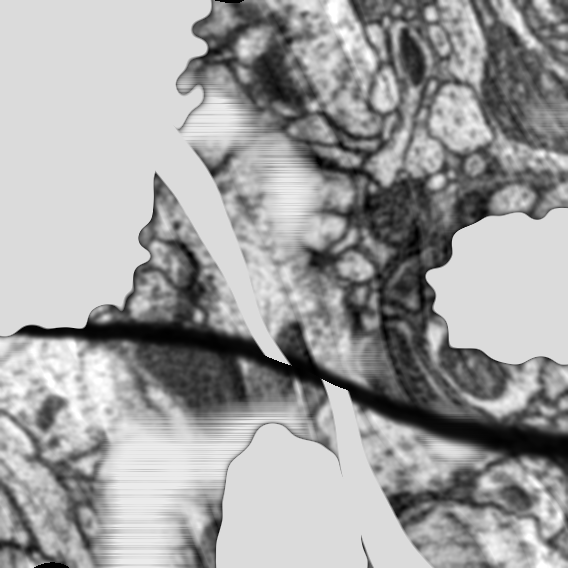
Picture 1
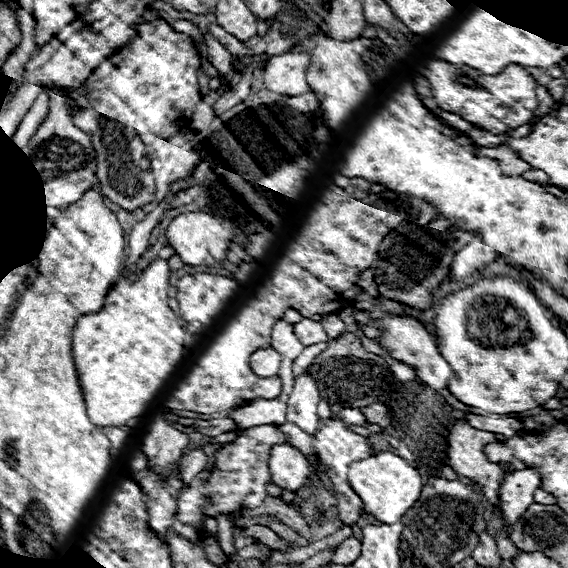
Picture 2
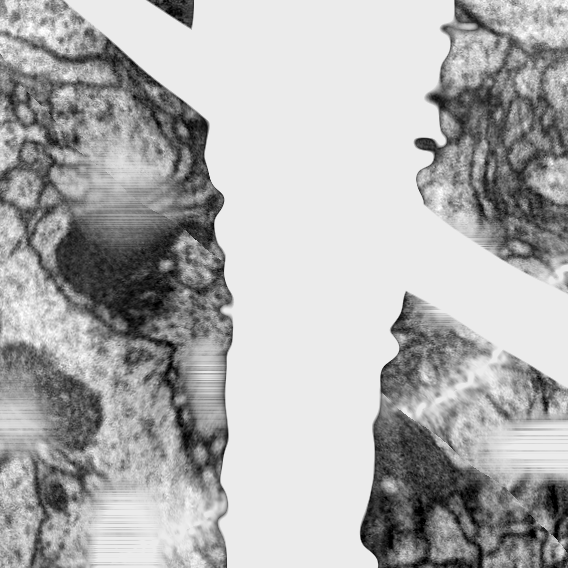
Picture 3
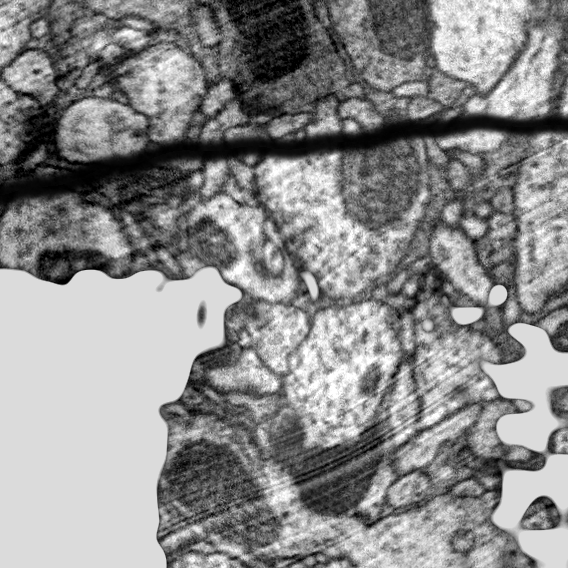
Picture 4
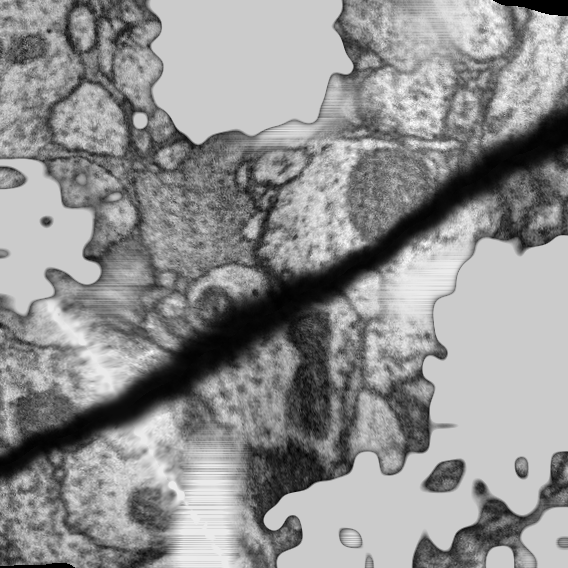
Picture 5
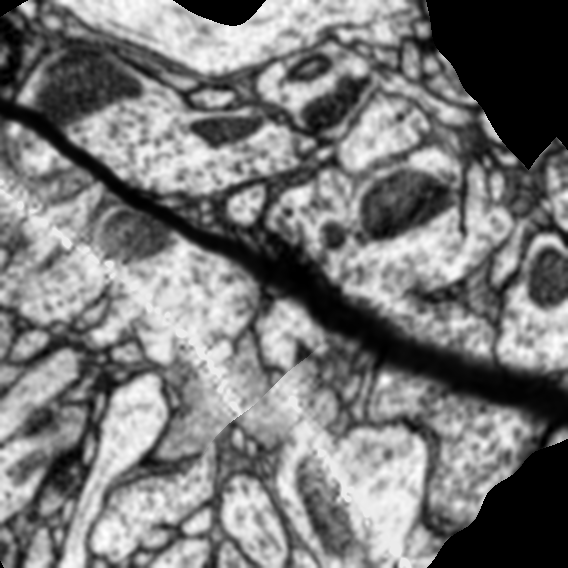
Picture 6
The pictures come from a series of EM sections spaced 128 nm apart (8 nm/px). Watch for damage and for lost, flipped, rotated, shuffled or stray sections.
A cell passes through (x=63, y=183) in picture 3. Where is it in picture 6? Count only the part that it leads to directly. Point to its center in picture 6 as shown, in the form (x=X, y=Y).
(x=245, y=204)

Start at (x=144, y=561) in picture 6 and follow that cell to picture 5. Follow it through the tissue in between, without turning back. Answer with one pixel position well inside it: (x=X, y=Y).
(x=106, y=38)

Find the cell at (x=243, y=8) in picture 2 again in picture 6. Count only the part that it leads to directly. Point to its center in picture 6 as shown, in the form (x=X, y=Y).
(x=384, y=125)

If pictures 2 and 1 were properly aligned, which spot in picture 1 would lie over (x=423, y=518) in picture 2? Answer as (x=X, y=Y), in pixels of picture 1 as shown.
(x=505, y=105)

